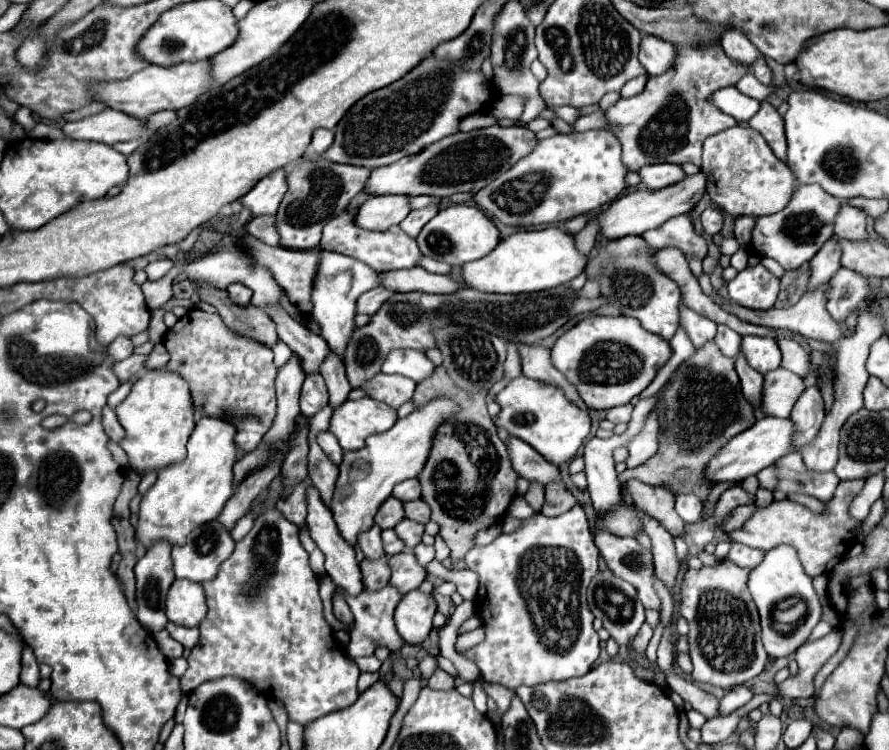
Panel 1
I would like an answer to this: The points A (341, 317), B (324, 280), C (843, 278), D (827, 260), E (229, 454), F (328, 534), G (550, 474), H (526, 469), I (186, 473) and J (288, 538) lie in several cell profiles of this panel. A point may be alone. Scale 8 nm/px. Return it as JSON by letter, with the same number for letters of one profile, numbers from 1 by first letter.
{"A":1,"B":1,"C":2,"D":3,"E":4,"F":5,"G":6,"H":6,"I":4,"J":7}

